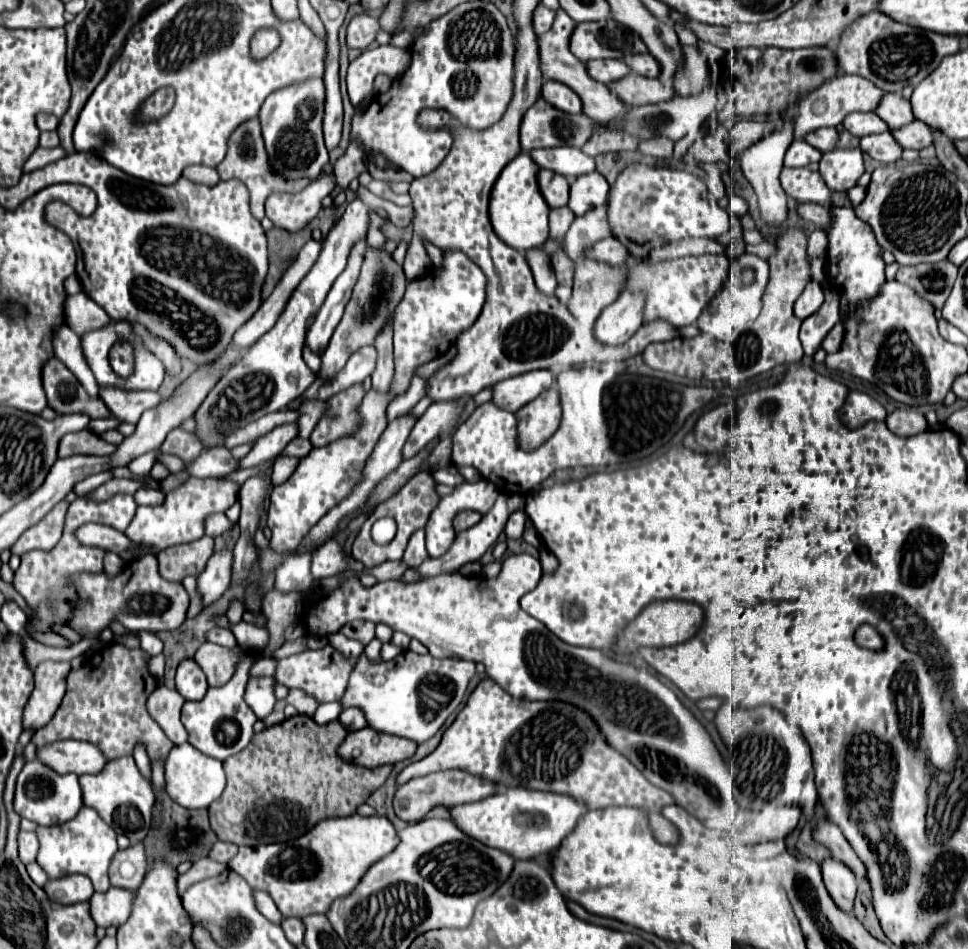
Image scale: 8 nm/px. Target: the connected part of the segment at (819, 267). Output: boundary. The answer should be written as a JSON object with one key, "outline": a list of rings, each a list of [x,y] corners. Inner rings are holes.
{"outline":[[[825,257],[811,259],[811,277],[815,281],[825,281]]]}

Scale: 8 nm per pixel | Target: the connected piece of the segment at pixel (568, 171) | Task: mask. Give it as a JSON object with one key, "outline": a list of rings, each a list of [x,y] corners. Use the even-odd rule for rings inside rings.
{"outline":[[[569,145],[553,149],[535,149],[531,157],[533,161],[537,161],[539,167],[551,169],[553,173],[559,173],[569,179],[595,171],[595,159],[583,153],[581,149]]]}

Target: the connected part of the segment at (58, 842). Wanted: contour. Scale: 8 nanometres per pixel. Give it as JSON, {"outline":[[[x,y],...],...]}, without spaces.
{"outline":[[[81,807],[77,817],[67,823],[51,825],[51,827],[37,827],[37,837],[41,843],[39,853],[37,853],[37,863],[43,867],[49,879],[59,879],[65,875],[81,873],[93,881],[93,887],[97,893],[105,893],[111,887],[107,871],[109,871],[113,855],[117,853],[117,841],[115,841],[117,835],[99,817],[95,809]]]}

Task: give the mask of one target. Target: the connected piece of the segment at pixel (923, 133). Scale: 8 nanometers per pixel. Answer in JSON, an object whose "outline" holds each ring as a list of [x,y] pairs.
{"outline":[[[913,121],[901,129],[893,129],[893,137],[901,143],[905,149],[923,149],[933,143],[933,131],[923,121]]]}

